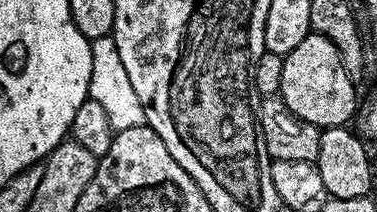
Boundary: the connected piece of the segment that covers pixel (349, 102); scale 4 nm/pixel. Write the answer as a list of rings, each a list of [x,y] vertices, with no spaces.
[[[311,33],[305,37],[297,49],[293,49],[291,53],[283,57],[278,96],[285,101],[285,105],[294,115],[309,121],[314,127],[322,129],[348,126],[357,115],[355,91],[357,91],[357,84],[349,81],[349,73],[345,73],[345,65],[341,65],[341,53],[337,53],[333,41],[325,37]]]

